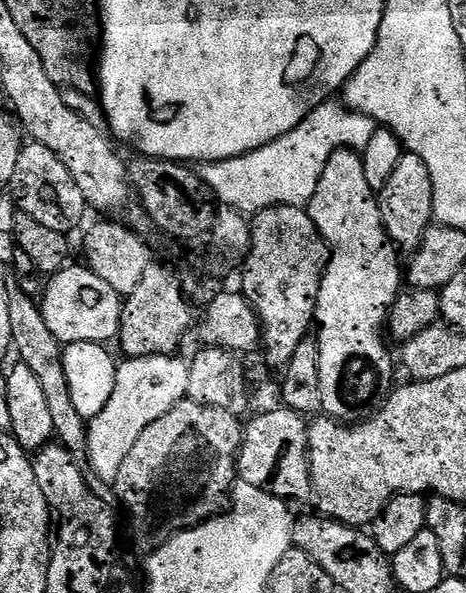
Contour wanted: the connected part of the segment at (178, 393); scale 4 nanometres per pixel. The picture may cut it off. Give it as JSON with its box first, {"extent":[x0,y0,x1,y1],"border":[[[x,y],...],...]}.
{"extent":[86,355,190,482],"border":[[[177,355],[173,356],[136,356],[126,358],[117,365],[116,386],[112,390],[112,398],[108,398],[108,406],[96,414],[96,418],[89,421],[86,433],[88,434],[88,464],[94,467],[94,472],[100,479],[106,482],[113,482],[118,477],[120,466],[124,466],[126,456],[132,451],[132,446],[136,446],[136,441],[140,439],[140,434],[156,422],[156,418],[164,418],[172,406],[176,406],[181,400],[188,396],[188,374],[190,365],[184,359],[178,360]]]}

